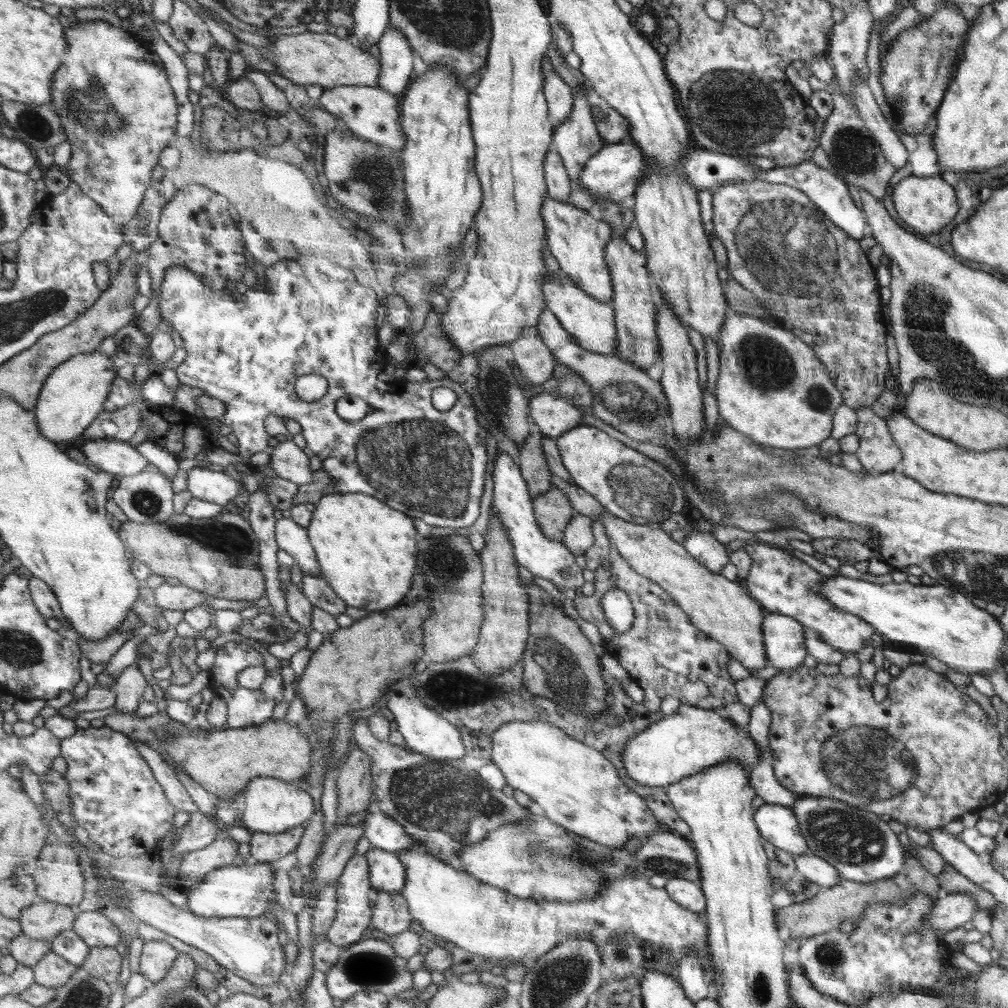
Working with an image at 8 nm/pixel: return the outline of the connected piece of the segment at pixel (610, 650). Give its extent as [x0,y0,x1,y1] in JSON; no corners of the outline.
[573,520,739,715]

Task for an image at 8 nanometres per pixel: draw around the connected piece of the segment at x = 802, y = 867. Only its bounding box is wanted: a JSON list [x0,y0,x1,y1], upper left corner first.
[795,852,841,888]

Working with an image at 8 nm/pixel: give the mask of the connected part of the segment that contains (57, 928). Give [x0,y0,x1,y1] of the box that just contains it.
[21,899,79,941]

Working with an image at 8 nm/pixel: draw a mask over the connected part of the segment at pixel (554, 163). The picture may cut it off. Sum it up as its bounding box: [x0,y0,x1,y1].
[544,149,572,202]

